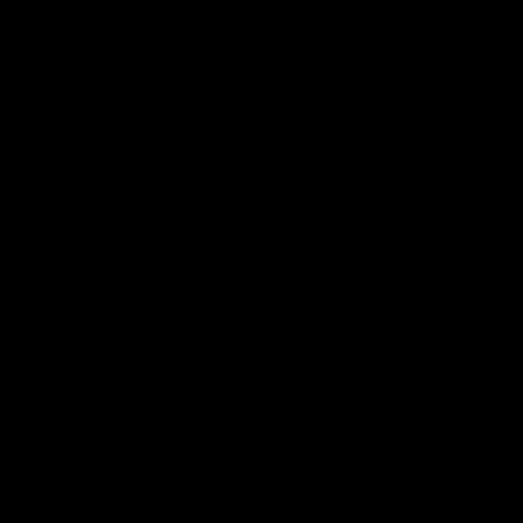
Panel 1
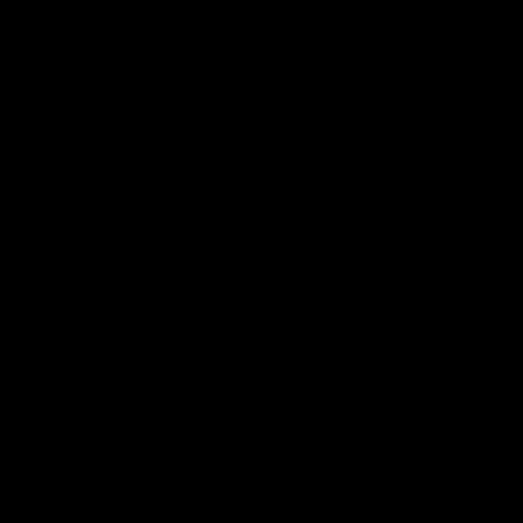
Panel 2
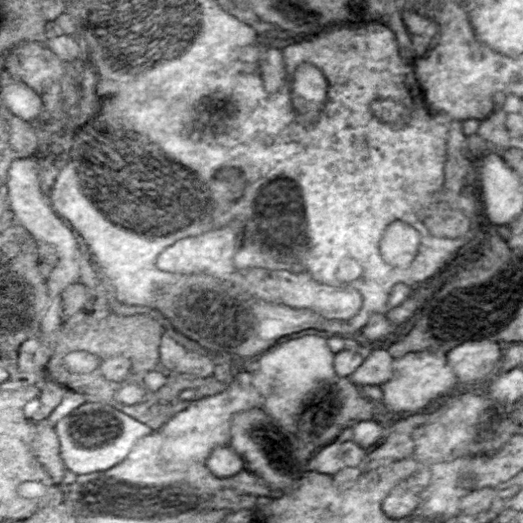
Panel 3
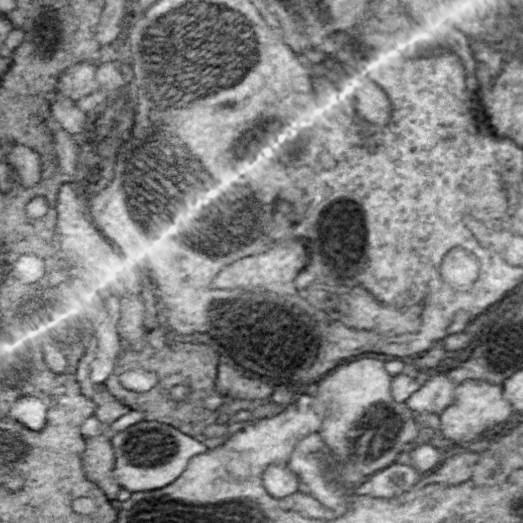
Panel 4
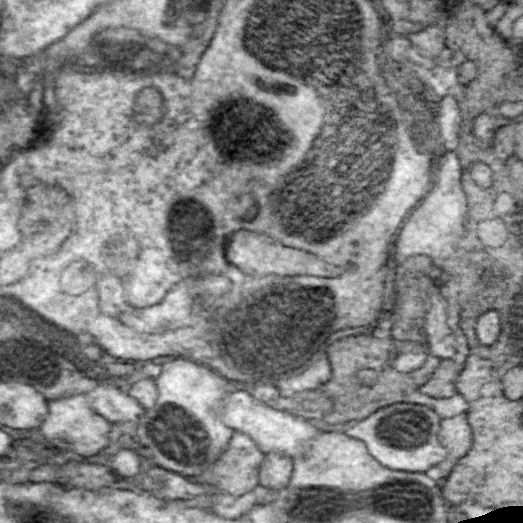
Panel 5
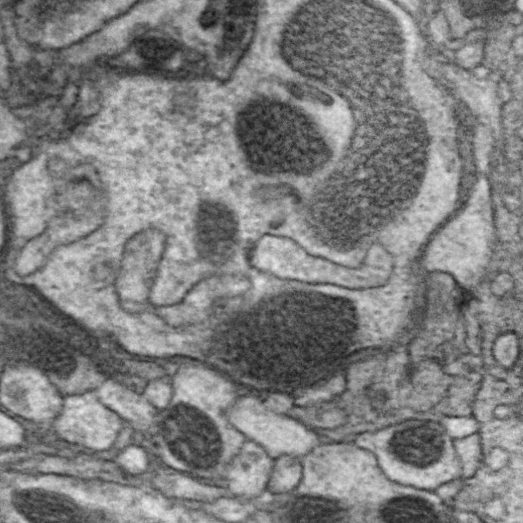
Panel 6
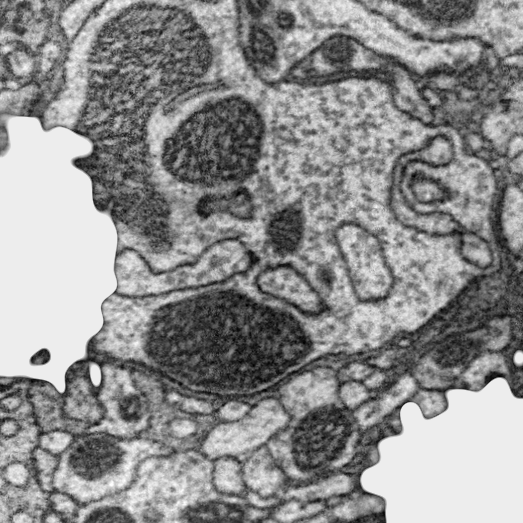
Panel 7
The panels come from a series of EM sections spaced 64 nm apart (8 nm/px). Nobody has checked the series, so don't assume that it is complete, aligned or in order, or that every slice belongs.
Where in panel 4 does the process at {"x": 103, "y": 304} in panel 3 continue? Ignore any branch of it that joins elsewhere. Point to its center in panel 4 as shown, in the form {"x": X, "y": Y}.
{"x": 157, "y": 337}

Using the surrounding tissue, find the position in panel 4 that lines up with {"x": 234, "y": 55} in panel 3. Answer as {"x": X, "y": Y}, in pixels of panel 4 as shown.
{"x": 288, "y": 85}

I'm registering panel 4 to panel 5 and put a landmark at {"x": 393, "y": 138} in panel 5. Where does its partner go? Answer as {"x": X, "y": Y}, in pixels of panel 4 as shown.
{"x": 119, "y": 166}

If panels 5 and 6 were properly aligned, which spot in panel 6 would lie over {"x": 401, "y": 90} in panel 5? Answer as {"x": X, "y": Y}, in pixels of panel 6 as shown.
{"x": 435, "y": 106}

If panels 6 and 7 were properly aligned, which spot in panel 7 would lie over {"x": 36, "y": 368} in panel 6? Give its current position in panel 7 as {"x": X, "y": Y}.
{"x": 473, "y": 360}

